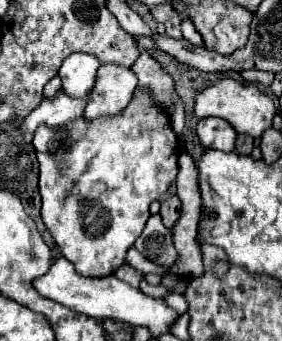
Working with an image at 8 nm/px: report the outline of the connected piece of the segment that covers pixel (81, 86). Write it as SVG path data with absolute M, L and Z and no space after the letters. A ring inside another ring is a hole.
M72 53L62 61L62 67L58 71L62 79L62 89L70 97L82 97L86 91L94 87L94 75L98 71L100 63L94 55L88 53Z

